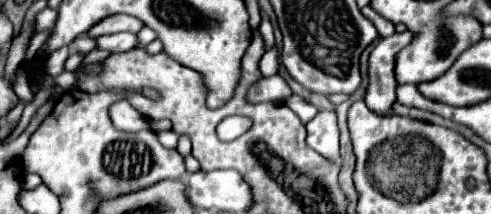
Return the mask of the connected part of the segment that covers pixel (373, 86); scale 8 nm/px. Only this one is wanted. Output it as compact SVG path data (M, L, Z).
M394 33L392 37L380 39L378 45L370 53L368 61L368 89L364 95L364 103L386 115L396 101L396 79L394 79L394 59L396 53L412 41L412 33Z

